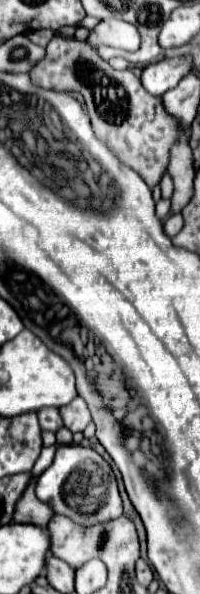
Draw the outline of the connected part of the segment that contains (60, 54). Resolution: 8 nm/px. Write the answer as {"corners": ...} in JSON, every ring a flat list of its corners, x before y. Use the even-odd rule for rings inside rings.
{"corners":[[55,35,51,39,51,43,45,47,45,57,29,71,31,81,41,87,41,89,53,89,53,91,77,91,83,95,85,105,87,105,87,113,91,119,91,127,95,131,95,135,111,149,115,151,115,155,125,163,131,165,149,187,159,185,167,165,169,165,169,153,171,147,175,143,179,143,179,133,181,133,181,123,177,119,171,119,171,115,167,115,161,97,149,95,143,85,141,79,137,77,137,73,133,73,131,69,125,71,115,71,107,65,107,61,103,61,97,53,97,47,87,45,85,41,75,41,73,37,61,37]]}

